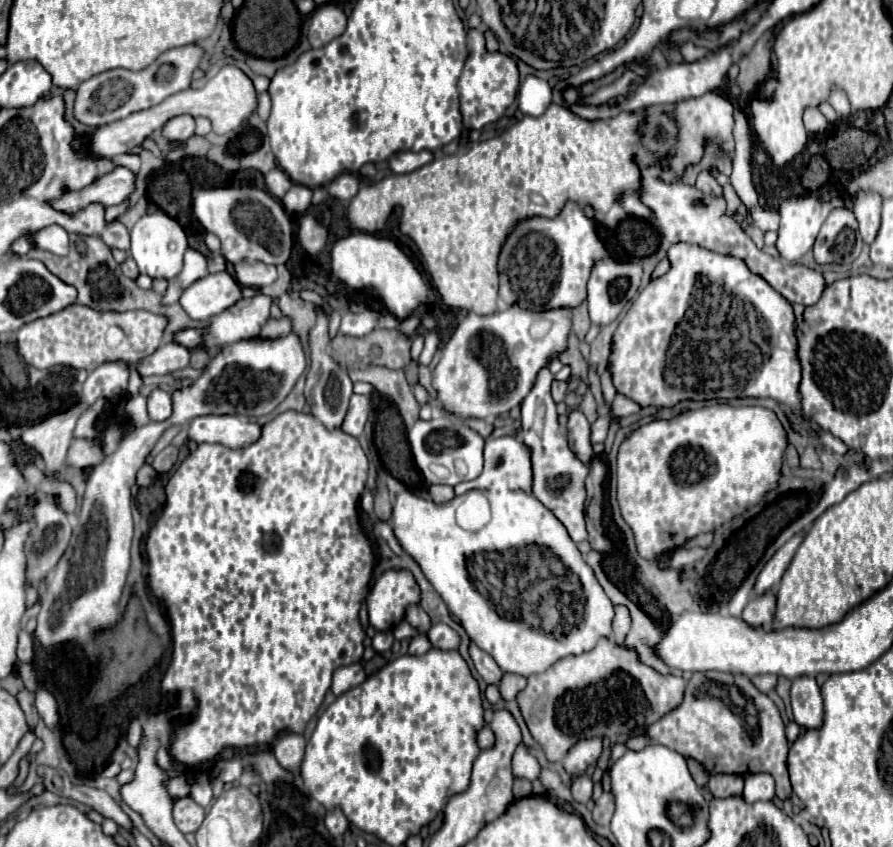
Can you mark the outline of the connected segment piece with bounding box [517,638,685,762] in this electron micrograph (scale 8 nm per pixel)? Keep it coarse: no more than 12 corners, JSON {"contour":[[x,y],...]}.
{"contour":[[599,640],[527,678],[519,708],[549,762],[683,700],[625,644]]}

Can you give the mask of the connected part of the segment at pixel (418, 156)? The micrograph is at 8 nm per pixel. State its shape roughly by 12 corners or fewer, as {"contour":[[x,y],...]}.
{"contour":[[397,152],[389,158],[389,168],[395,174],[421,168],[433,160],[433,154]]}

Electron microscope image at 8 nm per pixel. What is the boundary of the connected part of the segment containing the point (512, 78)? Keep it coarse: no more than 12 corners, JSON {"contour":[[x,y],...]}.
{"contour":[[467,30],[459,108],[467,130],[497,122],[519,90],[515,60]]}

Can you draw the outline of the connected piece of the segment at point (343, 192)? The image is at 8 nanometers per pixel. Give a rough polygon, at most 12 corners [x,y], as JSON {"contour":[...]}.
{"contour":[[341,174],[329,184],[329,194],[349,202],[359,192],[359,178]]}

